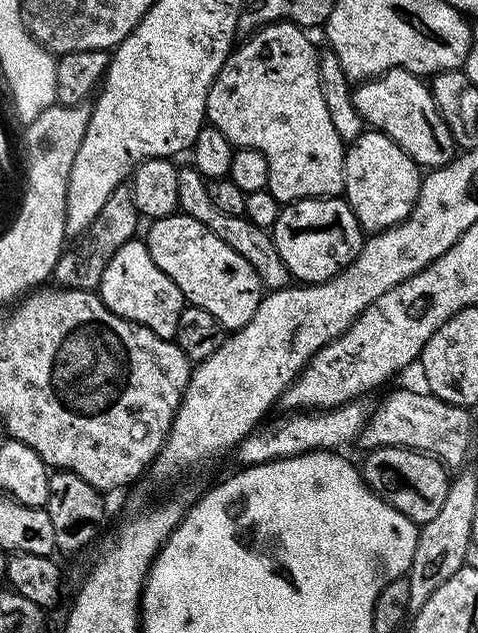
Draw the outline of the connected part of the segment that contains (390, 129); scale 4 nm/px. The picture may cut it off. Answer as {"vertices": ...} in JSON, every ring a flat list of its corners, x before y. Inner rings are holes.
{"vertices":[[390,69,376,79,366,80,353,89,353,102,362,122,378,133,386,133,418,166,437,169,452,161,454,130,443,119,430,86,416,73]]}

